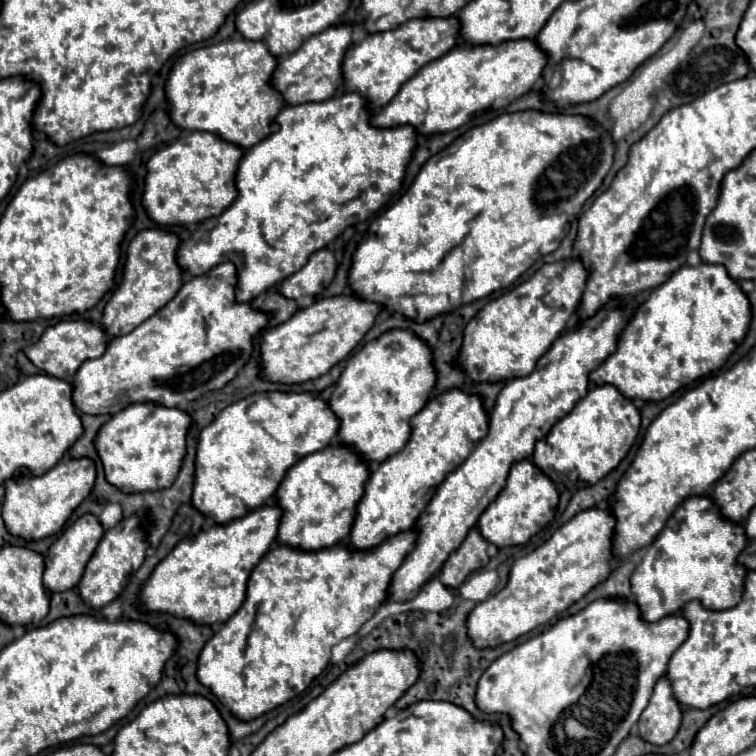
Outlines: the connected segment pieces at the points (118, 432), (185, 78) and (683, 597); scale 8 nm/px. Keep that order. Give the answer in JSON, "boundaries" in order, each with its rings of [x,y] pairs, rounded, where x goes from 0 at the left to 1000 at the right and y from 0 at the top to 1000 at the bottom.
{"boundaries":[[[[177,533],[148,549],[127,578],[127,594],[138,612],[140,634],[167,652],[188,652],[225,644],[246,602],[246,573],[254,552],[243,541],[204,533]]],[[[304,49],[286,60],[272,60],[241,73],[220,107],[220,128],[228,139],[228,160],[246,173],[275,173],[320,197],[339,192],[352,176],[362,176],[362,155],[378,139],[373,123],[360,112],[368,75],[347,54]]],[[[939,655],[913,657],[899,665],[833,766],[849,816],[862,824],[873,821],[878,813],[897,811],[915,792],[926,792],[942,808],[971,803],[981,792],[989,758],[976,745],[976,734],[989,718],[984,694],[960,687]]]]}

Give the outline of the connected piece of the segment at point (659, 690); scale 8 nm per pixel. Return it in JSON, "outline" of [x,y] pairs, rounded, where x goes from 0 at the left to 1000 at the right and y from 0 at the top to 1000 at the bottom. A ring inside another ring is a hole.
{"outline":[[[878,893],[870,898],[860,930],[847,946],[844,970],[865,985],[878,985],[897,970],[899,954],[902,954],[899,930],[889,917],[886,898]]]}

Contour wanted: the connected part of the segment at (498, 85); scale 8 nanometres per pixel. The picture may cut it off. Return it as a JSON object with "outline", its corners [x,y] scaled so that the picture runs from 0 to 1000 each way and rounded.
{"outline":[[[683,52],[659,60],[611,57],[587,75],[561,86],[542,107],[537,107],[526,126],[492,155],[492,165],[545,165],[556,179],[601,173],[619,163],[624,152],[664,144],[683,128],[698,123],[717,102],[720,89],[722,70],[712,65],[706,52]]]}

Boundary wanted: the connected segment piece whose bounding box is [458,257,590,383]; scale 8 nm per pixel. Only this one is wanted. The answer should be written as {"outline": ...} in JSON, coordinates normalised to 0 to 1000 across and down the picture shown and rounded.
{"outline":[[[767,340],[722,348],[698,372],[640,403],[614,435],[614,456],[606,480],[616,488],[619,499],[635,507],[667,504],[704,493],[712,475],[765,414],[778,366],[780,358],[772,356]]]}

